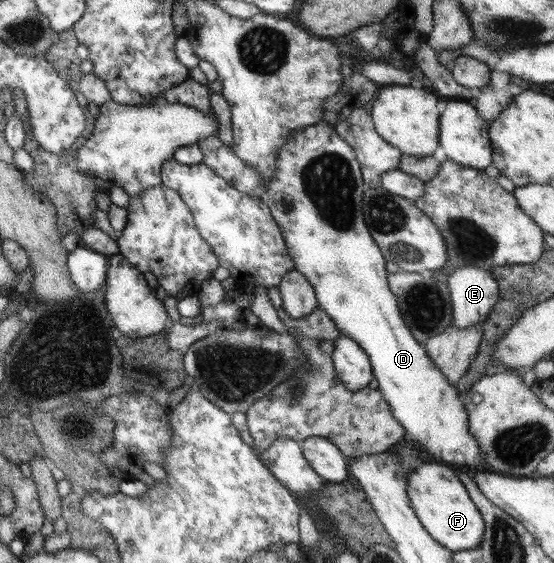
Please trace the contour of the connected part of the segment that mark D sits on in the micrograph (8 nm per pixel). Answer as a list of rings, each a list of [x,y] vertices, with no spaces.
[[[320,121],[293,131],[290,139],[280,147],[274,177],[267,184],[262,199],[280,226],[295,270],[302,273],[314,287],[317,307],[326,312],[342,335],[353,339],[368,355],[374,378],[378,381],[378,390],[389,403],[392,415],[404,427],[406,437],[430,453],[437,462],[484,467],[485,455],[467,427],[468,414],[461,400],[462,394],[446,380],[402,319],[396,296],[388,285],[387,260],[372,239],[363,218],[364,183],[354,148],[342,141],[334,126]]]

